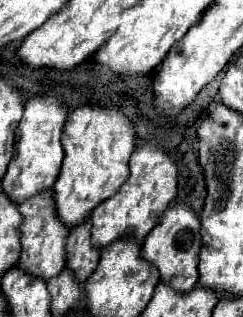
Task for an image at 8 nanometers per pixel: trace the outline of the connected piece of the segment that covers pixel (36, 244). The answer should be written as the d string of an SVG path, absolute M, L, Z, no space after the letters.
M50 188L50 190L44 190L42 194L30 196L18 208L24 216L24 222L20 226L22 254L20 254L18 266L30 274L42 278L42 280L50 280L66 266L66 240L68 240L68 232L70 232L68 226L62 224L58 214L56 214L54 190Z

